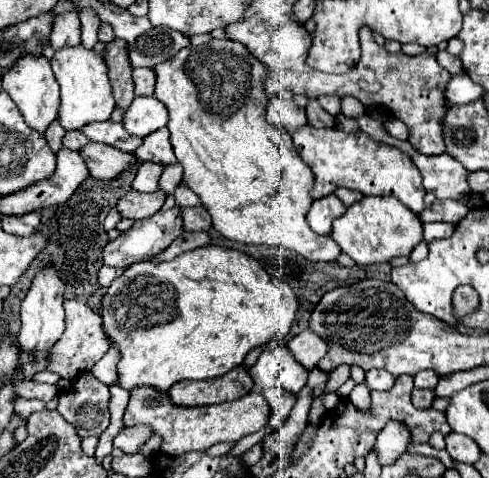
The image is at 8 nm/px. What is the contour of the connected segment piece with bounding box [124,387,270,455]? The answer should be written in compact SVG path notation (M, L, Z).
M138 387L130 393L130 403L128 403L126 413L124 413L124 425L126 427L150 425L154 435L164 437L160 451L164 451L166 455L182 455L182 453L190 453L190 451L206 451L212 445L222 443L222 441L240 441L242 437L250 435L254 431L260 431L268 423L268 417L270 417L270 405L262 393L248 393L236 401L220 403L220 405L208 405L208 407L176 407L170 403L168 393L156 391L152 387Z

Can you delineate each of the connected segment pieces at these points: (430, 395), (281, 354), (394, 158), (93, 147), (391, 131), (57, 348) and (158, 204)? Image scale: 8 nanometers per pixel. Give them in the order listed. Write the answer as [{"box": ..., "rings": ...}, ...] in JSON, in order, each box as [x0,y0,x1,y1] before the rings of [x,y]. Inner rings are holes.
[{"box":[412,389,436,409],"rings":[[[414,389],[412,391],[412,405],[418,409],[428,409],[434,399],[436,395],[432,389]]]},{"box":[274,345,308,393],"rings":[[[280,345],[274,353],[276,353],[276,357],[280,359],[280,371],[278,371],[276,385],[284,387],[286,391],[298,393],[298,391],[306,385],[308,369],[304,369],[304,367],[294,359],[294,355],[290,355],[290,349],[288,349],[286,345]]]},{"box":[292,125,424,215],"rings":[[[310,125],[300,127],[292,133],[294,147],[306,165],[310,165],[316,185],[312,191],[314,199],[334,193],[338,187],[354,189],[364,195],[390,195],[402,201],[412,213],[420,215],[424,211],[424,187],[420,171],[414,167],[412,159],[398,147],[376,143],[366,133],[344,133],[336,127],[316,129]]]},{"box":[80,143,138,181],"rings":[[[88,143],[80,155],[86,159],[90,175],[100,181],[116,179],[126,167],[130,167],[130,163],[138,161],[132,153],[124,153],[106,143]]]},{"box":[386,119,408,141],"rings":[[[388,119],[386,121],[386,131],[388,131],[388,135],[392,135],[392,137],[396,137],[400,141],[408,139],[408,127],[400,119]]]},{"box":[50,299,110,379],"rings":[[[70,299],[64,301],[66,309],[66,331],[60,337],[60,341],[52,347],[52,361],[50,361],[50,371],[58,373],[64,379],[74,379],[86,371],[90,371],[96,361],[100,361],[106,351],[110,349],[108,335],[102,331],[102,317],[94,313],[86,303]]]},{"box":[116,189,166,221],"rings":[[[132,189],[118,201],[116,207],[122,213],[122,217],[130,217],[130,219],[138,221],[138,219],[146,219],[146,217],[152,217],[154,213],[158,213],[162,209],[164,201],[166,201],[166,193],[160,189],[154,193],[138,193]]]}]

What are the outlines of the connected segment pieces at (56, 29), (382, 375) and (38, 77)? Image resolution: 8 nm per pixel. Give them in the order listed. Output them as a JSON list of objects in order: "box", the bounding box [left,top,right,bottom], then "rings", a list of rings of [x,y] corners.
[{"box":[50,11,80,51],"rings":[[[76,11],[56,15],[54,25],[52,25],[50,45],[54,51],[58,51],[62,47],[80,45],[80,19],[78,19]]]},{"box":[364,371,396,391],"rings":[[[368,371],[364,383],[376,391],[388,391],[390,387],[394,387],[396,379],[388,371]]]},{"box":[2,55,60,135],"rings":[[[26,55],[22,57],[4,77],[2,77],[2,85],[4,85],[4,91],[14,99],[14,103],[18,105],[24,121],[40,131],[42,135],[46,133],[48,125],[58,119],[58,103],[60,103],[60,87],[54,79],[54,73],[52,73],[52,67],[50,67],[50,61],[46,57],[32,57],[32,55]]]}]

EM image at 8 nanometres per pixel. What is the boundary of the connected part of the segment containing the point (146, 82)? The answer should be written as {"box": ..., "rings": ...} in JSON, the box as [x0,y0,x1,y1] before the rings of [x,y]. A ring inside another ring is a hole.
{"box":[134,69,156,95],"rings":[[[134,69],[134,85],[136,95],[154,95],[156,75],[152,69]]]}

